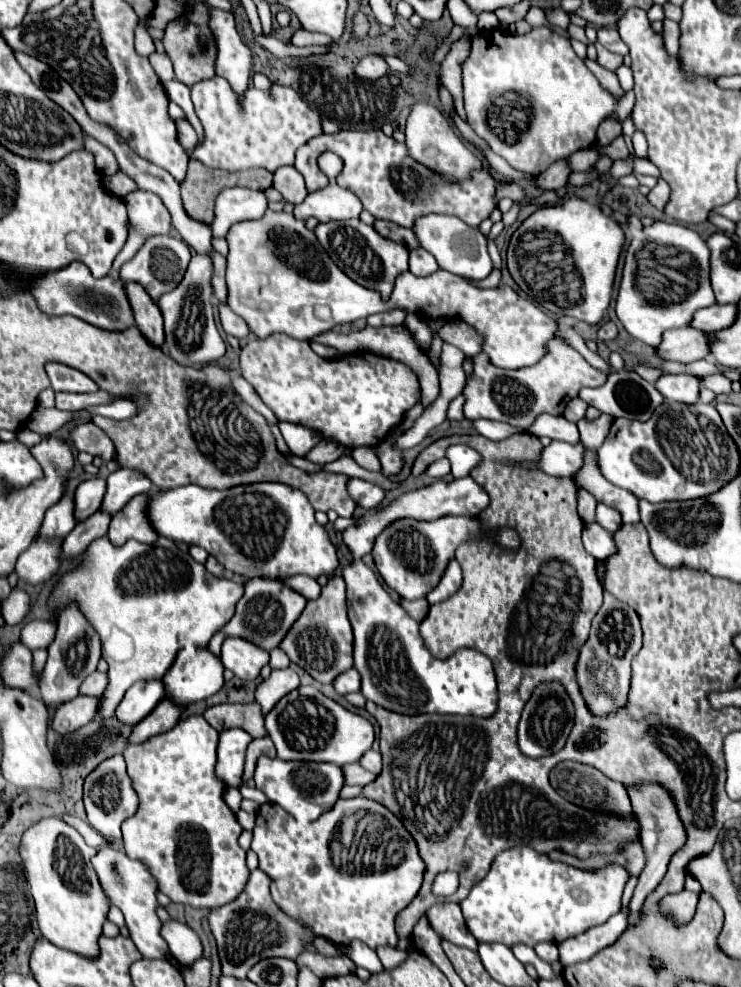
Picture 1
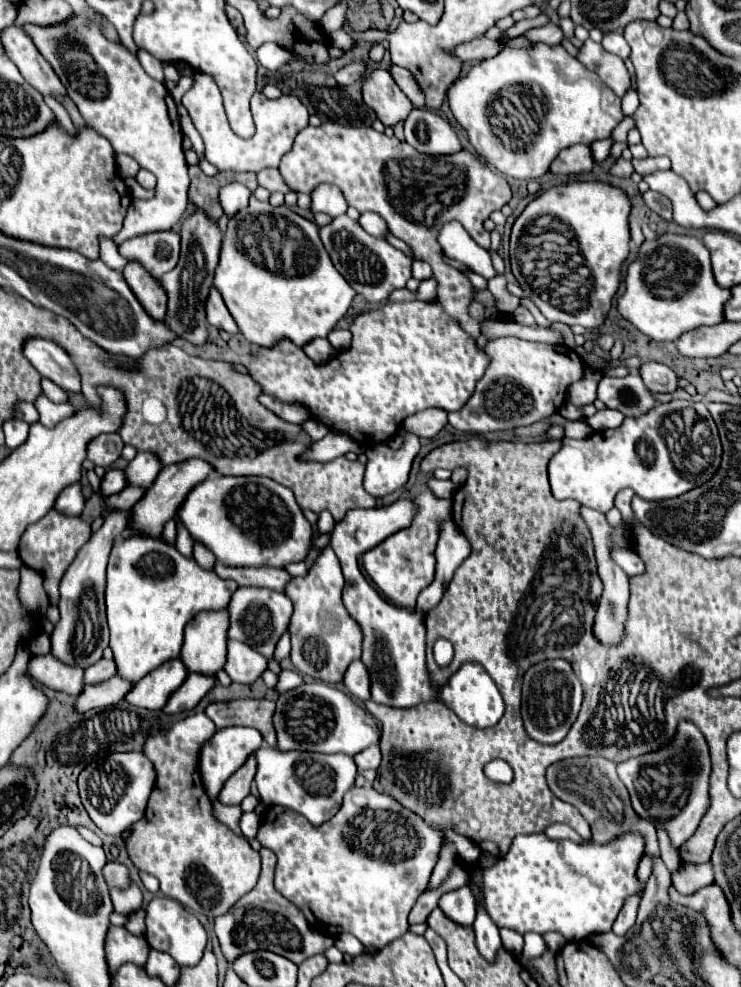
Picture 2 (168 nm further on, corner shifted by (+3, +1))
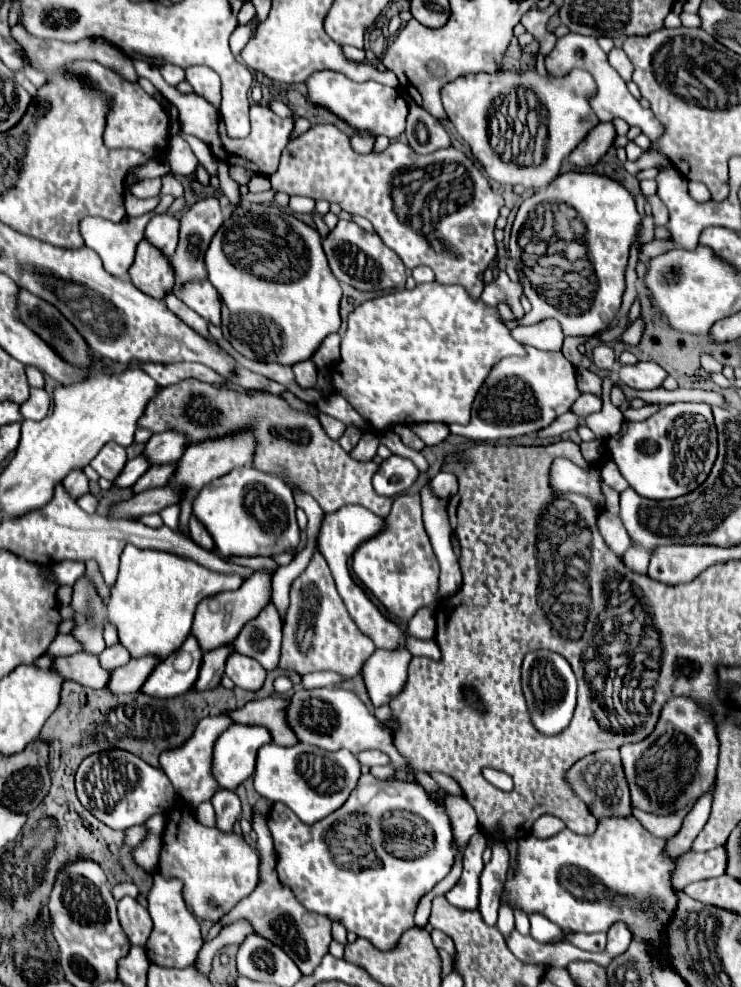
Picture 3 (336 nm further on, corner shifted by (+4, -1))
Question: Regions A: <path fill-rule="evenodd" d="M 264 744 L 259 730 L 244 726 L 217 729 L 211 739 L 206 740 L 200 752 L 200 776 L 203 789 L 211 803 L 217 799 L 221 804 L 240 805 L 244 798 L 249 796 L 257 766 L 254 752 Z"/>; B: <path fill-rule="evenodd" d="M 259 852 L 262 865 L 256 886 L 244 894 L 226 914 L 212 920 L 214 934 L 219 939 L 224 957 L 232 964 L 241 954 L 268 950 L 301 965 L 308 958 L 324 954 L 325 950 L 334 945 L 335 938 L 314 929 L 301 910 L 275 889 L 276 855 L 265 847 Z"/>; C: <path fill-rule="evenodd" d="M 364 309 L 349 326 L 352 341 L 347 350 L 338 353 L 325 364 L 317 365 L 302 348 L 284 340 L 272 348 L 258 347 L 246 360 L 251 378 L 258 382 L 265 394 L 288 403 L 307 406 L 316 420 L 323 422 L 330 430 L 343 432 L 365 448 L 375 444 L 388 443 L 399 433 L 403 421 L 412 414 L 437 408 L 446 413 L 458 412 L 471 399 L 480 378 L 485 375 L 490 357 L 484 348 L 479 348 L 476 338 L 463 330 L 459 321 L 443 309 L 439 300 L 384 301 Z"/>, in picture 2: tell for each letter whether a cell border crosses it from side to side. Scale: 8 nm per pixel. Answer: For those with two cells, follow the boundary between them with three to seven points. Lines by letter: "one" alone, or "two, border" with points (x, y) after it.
A: two, border (253, 755), (227, 779), (216, 798)
B: one
C: one

